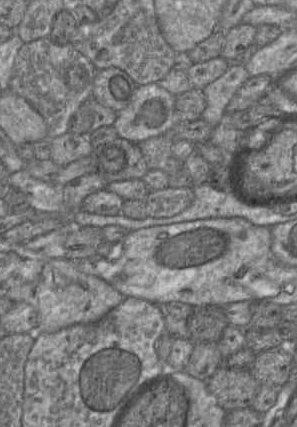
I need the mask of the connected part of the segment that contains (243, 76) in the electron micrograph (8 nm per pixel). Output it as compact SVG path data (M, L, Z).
M230 62L223 75L203 88L206 107L200 119L216 126L226 113L226 106L233 95L249 77L243 63Z

